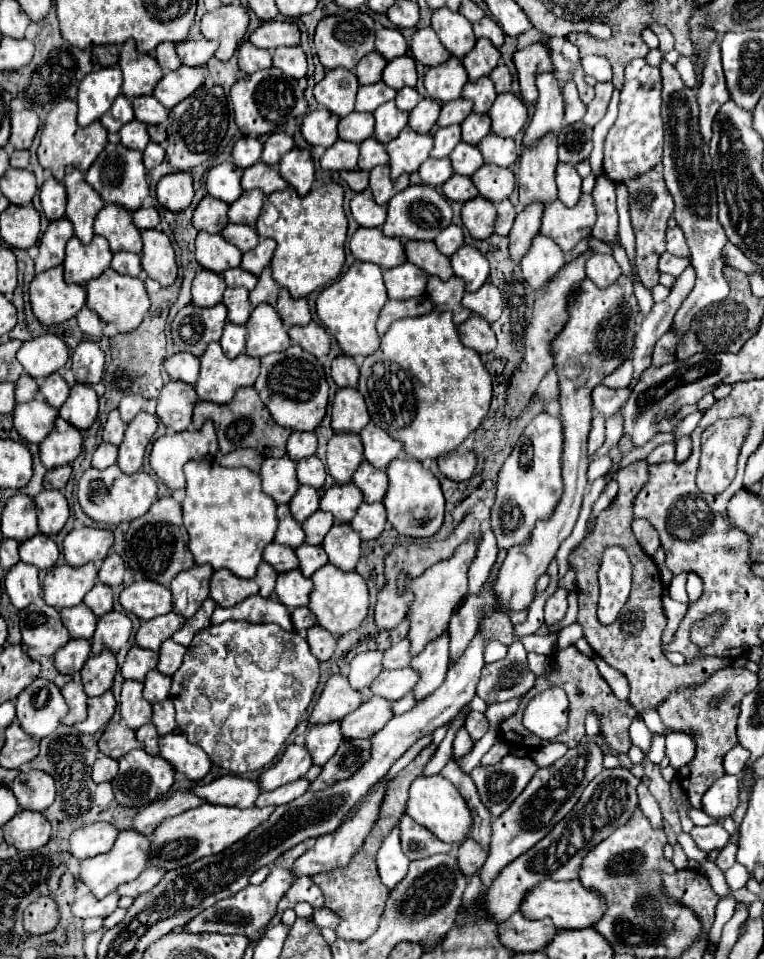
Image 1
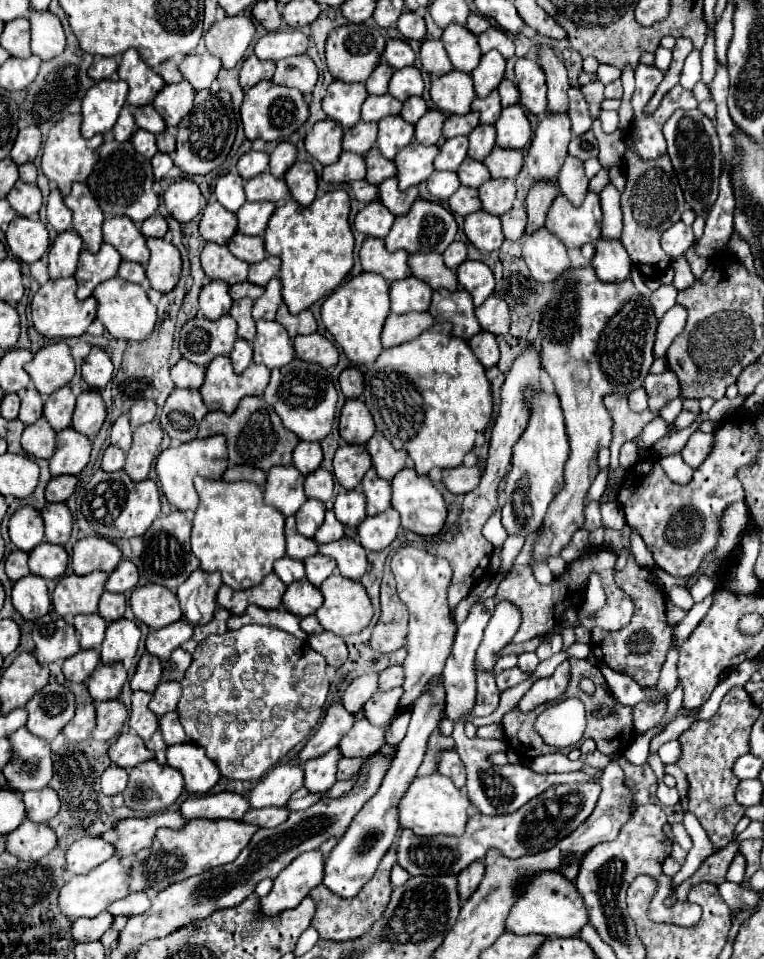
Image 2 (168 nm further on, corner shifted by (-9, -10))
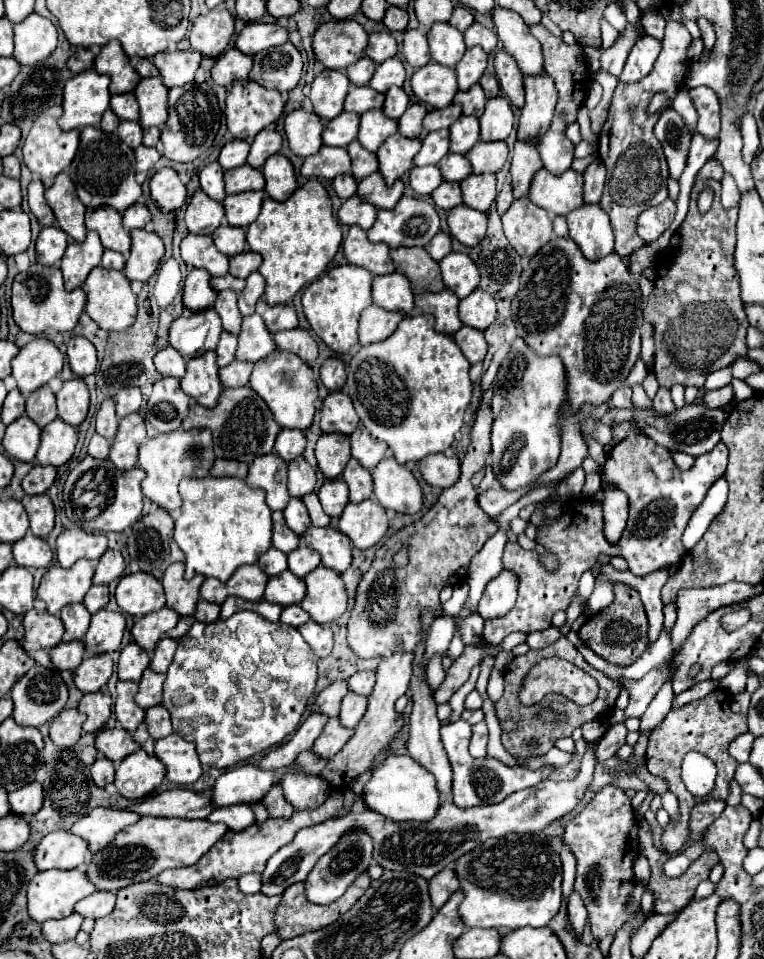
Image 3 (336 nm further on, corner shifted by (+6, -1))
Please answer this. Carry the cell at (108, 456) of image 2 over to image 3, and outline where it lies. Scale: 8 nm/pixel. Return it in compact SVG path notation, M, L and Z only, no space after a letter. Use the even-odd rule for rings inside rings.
M94 434L90 444L88 444L88 454L92 458L100 458L100 460L108 458L108 454L110 454L110 442L106 438L102 438L100 434Z

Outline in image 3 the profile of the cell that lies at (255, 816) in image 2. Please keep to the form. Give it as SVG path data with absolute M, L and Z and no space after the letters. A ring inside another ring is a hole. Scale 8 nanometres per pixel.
M224 806L224 808L214 808L208 816L208 822L222 822L230 830L244 830L246 826L254 824L254 810L252 806Z

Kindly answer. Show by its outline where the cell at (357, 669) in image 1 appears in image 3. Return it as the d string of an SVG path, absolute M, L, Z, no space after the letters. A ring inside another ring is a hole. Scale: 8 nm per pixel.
M336 680L332 682L328 688L324 688L314 702L314 710L322 712L326 716L338 716L340 712L340 702L344 698L344 694L348 694L348 684L346 680Z

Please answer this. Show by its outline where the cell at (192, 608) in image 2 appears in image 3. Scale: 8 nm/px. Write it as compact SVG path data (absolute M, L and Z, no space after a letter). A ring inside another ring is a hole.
M170 564L164 572L162 584L168 598L168 608L176 610L180 616L192 616L200 600L198 588L204 576L194 576L192 580L184 578L184 564Z

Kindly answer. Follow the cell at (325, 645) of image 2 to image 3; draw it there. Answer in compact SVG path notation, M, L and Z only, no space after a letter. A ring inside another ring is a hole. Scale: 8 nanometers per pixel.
M308 620L304 626L298 628L298 632L310 644L310 648L314 650L314 654L318 658L326 658L332 652L332 630L330 630L330 626Z

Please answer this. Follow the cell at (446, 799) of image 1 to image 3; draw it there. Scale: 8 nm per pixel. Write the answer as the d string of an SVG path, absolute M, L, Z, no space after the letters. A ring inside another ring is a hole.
M408 754L392 756L382 766L372 772L370 782L364 788L364 802L370 810L396 820L396 822L424 822L436 814L440 808L440 792L436 790L436 780L420 764L416 764Z

